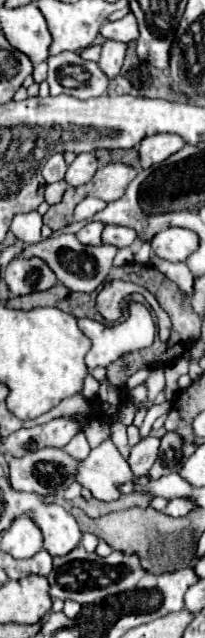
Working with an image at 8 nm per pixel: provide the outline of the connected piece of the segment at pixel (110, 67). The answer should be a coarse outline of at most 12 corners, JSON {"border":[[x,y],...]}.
{"border":[[102,41],[98,65],[114,79],[126,55],[126,43]]}

